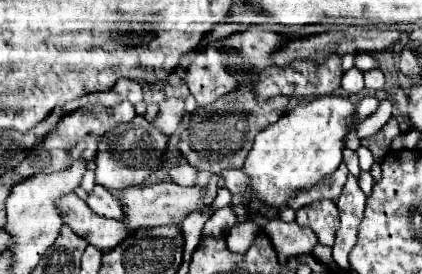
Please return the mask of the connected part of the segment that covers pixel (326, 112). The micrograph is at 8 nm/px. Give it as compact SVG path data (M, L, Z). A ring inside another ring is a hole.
M320 96L296 106L276 124L258 132L242 166L242 172L250 178L248 198L284 208L290 198L298 196L300 192L308 192L326 174L334 172L342 162L342 140L354 122L352 114L354 104L346 98Z

